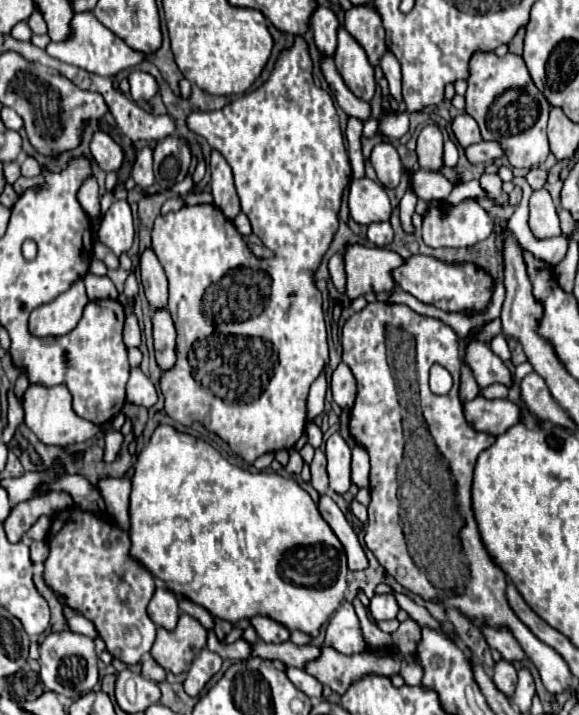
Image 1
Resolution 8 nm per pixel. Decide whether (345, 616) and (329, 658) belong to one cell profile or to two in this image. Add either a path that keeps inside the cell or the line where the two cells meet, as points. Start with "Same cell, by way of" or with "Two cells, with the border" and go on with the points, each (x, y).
Two cells, with the border (322, 642), (326, 643), (326, 645), (334, 646), (335, 650), (338, 650), (339, 652), (342, 652), (346, 655), (363, 653), (368, 650)

